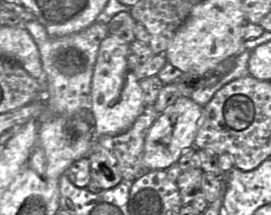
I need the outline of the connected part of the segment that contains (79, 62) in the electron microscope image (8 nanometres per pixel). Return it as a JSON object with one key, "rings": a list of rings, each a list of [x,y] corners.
{"rings":[[[23,20],[23,28],[32,36],[40,52],[46,95],[38,99],[46,104],[47,115],[61,115],[69,119],[82,111],[91,110],[91,82],[100,45],[109,34],[108,23],[95,21],[80,32],[57,38],[51,38],[37,20]]]}

